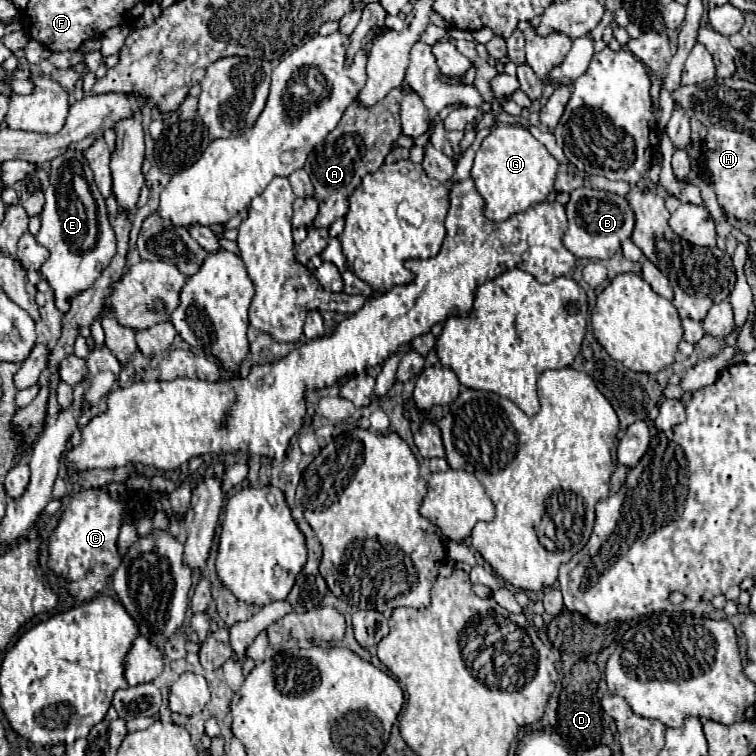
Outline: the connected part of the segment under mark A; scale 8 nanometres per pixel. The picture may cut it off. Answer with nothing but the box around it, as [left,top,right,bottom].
[304,89,402,229]

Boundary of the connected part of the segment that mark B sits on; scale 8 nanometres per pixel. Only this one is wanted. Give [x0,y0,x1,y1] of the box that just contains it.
[562,187,634,259]

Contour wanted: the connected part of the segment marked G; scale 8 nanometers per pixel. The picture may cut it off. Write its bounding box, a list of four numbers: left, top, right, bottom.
[472,125,558,221]

